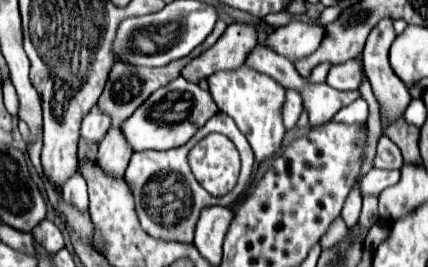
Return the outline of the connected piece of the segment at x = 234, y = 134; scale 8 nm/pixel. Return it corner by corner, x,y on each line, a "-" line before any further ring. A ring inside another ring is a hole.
215,113
185,145
177,147
177,149
169,149
169,151
135,151
129,167
125,171
125,181
129,183
133,195
135,195
135,205
137,205
137,215
141,221
141,227
153,235
153,237
161,237
167,241
179,241
179,243
191,243
193,241
193,233
195,233
195,223
199,219
199,213
203,207
207,205
225,205
231,207
241,193
245,191
249,179
251,179
251,169
253,169
253,149
247,143
247,139
243,137
243,133
237,129
235,121
227,115
227,113
-
207,133
225,133
237,147
239,155
241,155
241,173
237,179
237,185
231,193
227,193
225,197
213,197
209,195
193,177
193,173
187,167
187,153
189,149
201,141
-
147,187
155,187
155,191
147,191

